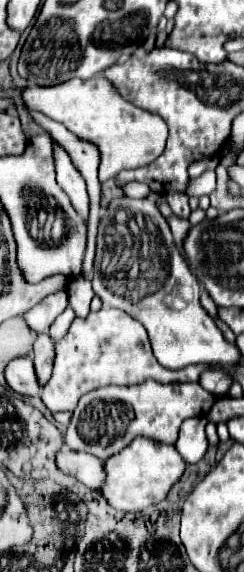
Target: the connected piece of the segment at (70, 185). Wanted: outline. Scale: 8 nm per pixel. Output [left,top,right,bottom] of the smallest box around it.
[54,143,89,225]

